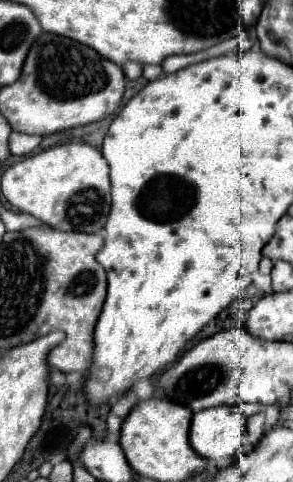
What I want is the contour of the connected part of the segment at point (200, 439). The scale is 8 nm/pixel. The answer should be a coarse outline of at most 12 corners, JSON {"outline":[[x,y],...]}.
{"outline":[[238,406],[194,412],[190,446],[218,462],[246,442]]}

